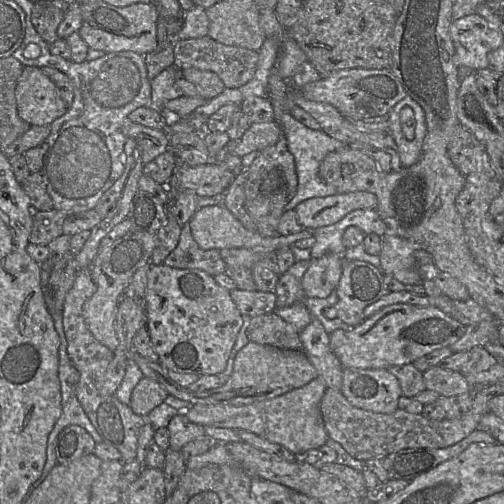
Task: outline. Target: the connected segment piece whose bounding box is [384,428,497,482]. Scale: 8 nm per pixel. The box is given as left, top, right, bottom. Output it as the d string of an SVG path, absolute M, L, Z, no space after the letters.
M476 429L458 443L446 448L411 448L392 453L384 458L389 480L411 482L446 460L463 452L472 443L494 444L496 439L489 433Z

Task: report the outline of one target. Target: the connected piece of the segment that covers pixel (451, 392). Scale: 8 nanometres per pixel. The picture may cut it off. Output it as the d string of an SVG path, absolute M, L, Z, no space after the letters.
M440 365L423 372L427 390L436 391L441 397L450 397L470 393L471 387L465 375L460 371L446 370Z

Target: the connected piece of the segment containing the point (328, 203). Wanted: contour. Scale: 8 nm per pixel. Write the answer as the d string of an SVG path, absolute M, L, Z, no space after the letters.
M360 191L307 199L298 204L294 211L305 230L315 230L335 224L356 210L377 210L377 204L376 195Z

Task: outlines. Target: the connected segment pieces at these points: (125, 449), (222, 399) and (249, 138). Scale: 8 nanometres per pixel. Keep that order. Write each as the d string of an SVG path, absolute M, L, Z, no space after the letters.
M90 269L78 270L74 284L65 297L63 307L63 328L67 340L67 353L80 373L80 379L75 386L78 401L102 441L111 444L121 453L120 461L124 464L137 458L138 438L146 424L146 417L135 414L129 405L120 402L115 395L101 395L101 387L107 368L113 360L114 351L101 344L92 335L83 318L83 306L96 290L97 287L91 278Z
M312 318L308 326L300 332L303 350L279 349L269 345L249 342L241 349L235 359L234 369L229 380L222 386L211 390L192 393L183 388L167 374L160 363L154 363L132 351L131 359L136 362L145 377L158 382L171 396L187 401L192 405L243 406L270 400L293 389L300 388L320 377L327 388L341 389L343 366L330 348L329 334L317 318Z
M276 121L251 124L237 141L229 141L224 152L243 157L251 152L260 152L273 146L282 136L282 129Z

